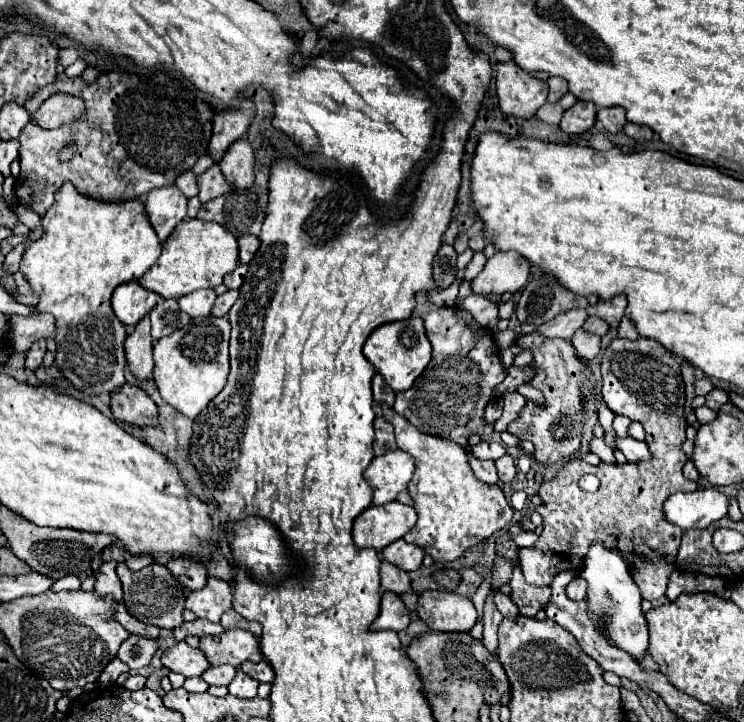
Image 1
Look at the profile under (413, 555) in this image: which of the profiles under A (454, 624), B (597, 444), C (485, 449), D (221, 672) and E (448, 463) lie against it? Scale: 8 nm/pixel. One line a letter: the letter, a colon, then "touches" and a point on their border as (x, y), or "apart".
A: apart
B: apart
C: apart
D: apart
E: touches (414, 544)

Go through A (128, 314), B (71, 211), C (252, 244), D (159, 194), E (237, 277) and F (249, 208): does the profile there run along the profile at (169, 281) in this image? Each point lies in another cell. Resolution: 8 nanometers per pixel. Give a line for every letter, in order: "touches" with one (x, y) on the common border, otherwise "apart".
A: touches (148, 289)
B: touches (152, 264)
C: touches (238, 251)
D: touches (172, 230)
E: touches (228, 273)
F: touches (219, 224)

